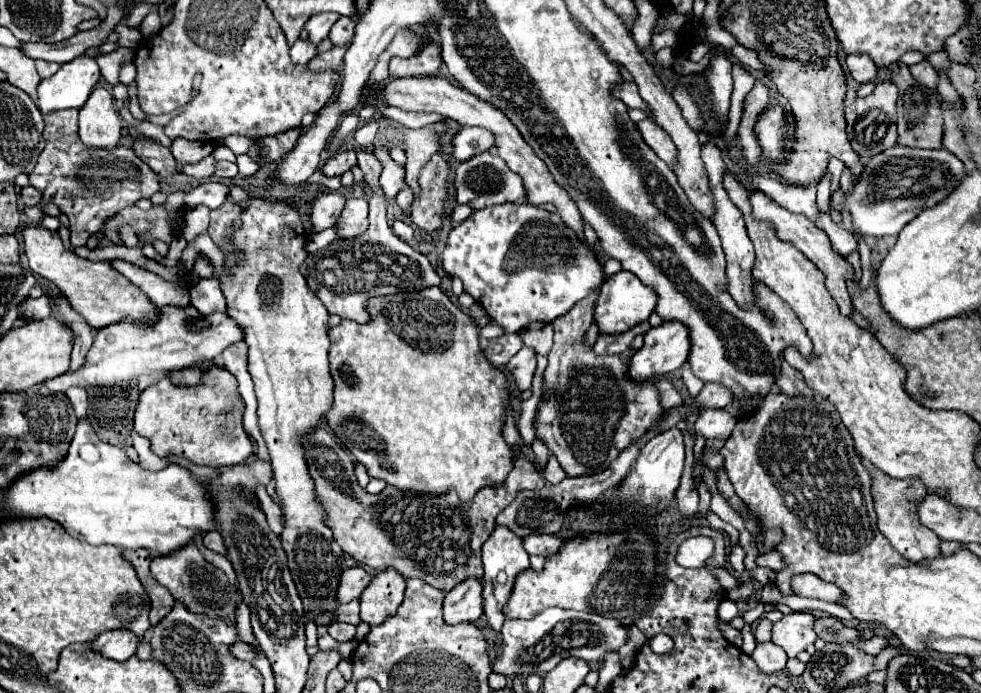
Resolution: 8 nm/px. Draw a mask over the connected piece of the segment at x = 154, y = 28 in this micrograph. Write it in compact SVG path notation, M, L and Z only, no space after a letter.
M151 11L151 13L145 17L143 25L141 25L141 35L143 35L143 37L151 37L151 35L155 35L155 33L159 33L159 31L161 31L159 13L157 13L157 11Z

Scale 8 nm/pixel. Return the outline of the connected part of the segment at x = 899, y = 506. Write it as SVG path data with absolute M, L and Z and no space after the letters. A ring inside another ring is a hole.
M873 469L871 493L873 493L875 513L877 513L877 527L879 531L889 539L889 543L911 563L921 563L925 559L937 557L939 551L939 539L931 529L921 525L917 517L919 503L927 497L927 489L917 479L893 479L879 469Z

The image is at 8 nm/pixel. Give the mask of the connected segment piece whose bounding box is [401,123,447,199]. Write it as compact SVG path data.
M445 123L427 125L423 129L401 129L403 143L407 151L407 163L405 163L405 181L415 191L415 199L419 197L419 171L429 161L429 157L439 149L439 137L445 133Z

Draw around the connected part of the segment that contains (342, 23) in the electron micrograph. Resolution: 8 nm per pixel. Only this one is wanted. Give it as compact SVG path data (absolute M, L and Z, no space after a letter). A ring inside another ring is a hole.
M339 17L329 33L329 39L333 41L333 45L343 45L353 37L353 31L355 31L355 21L351 17Z

